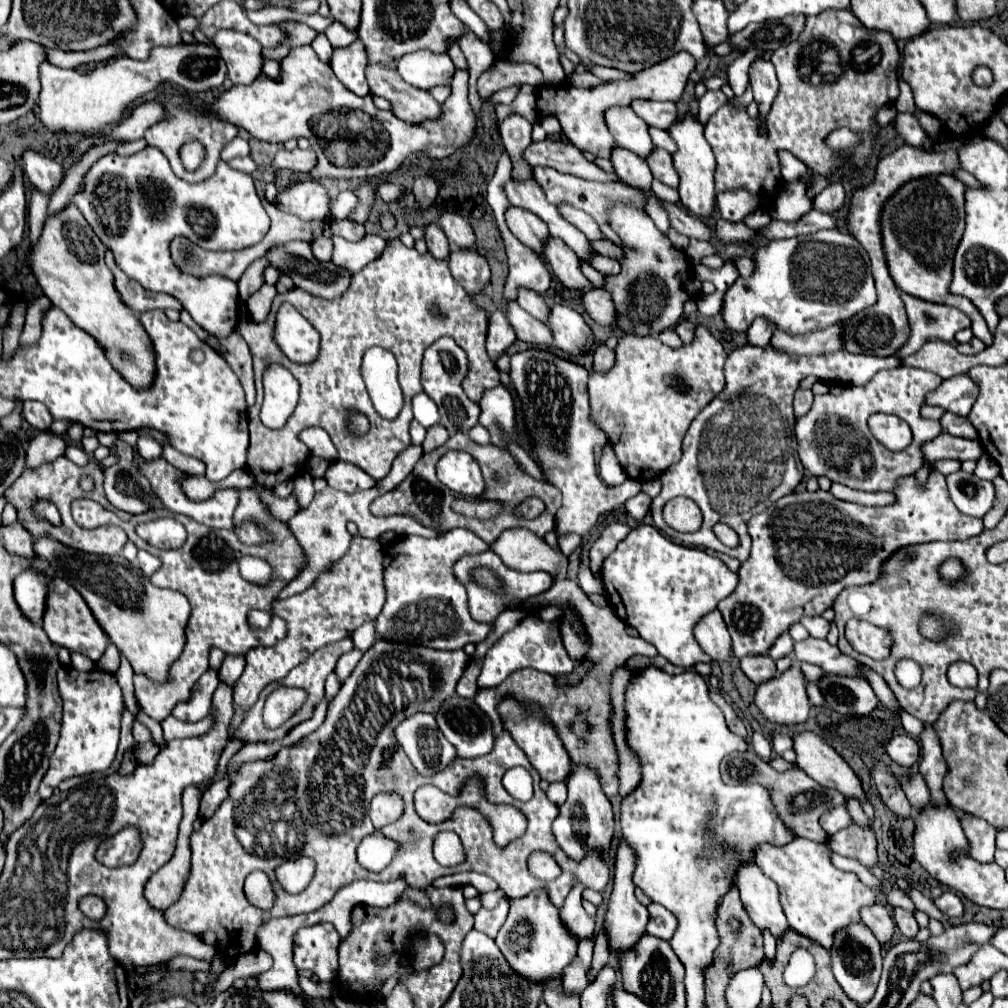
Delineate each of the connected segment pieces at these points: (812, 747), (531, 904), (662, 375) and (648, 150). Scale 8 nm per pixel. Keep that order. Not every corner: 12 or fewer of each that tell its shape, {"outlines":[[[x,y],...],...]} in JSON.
{"outlines":[[[794,732],[796,764],[826,788],[866,800],[854,770],[822,736]],[[544,888],[510,900],[496,944],[532,982],[558,982],[576,936]],[[626,334],[590,372],[596,424],[626,476],[676,464],[724,390],[722,342]],[[632,108],[606,110],[616,142],[646,158],[656,148]]]}

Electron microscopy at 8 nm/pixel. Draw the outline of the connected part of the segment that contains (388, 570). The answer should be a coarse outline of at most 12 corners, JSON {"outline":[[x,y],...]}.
{"outline":[[466,528],[384,546],[376,634],[458,650],[472,620],[454,562],[490,546]]}

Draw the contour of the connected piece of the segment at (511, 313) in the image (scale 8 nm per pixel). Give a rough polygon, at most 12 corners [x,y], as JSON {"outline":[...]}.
{"outline":[[516,302],[508,306],[508,322],[518,340],[532,346],[554,346],[550,328],[534,320]]}

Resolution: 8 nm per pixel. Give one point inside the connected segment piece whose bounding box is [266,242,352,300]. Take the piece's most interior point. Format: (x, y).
(322, 279)

